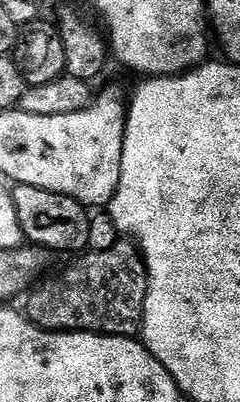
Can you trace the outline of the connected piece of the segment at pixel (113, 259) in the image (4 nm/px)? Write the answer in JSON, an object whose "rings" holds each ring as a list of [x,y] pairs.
{"rings":[[[121,239],[109,251],[88,252],[78,261],[75,274],[67,273],[60,281],[44,280],[26,294],[27,320],[48,331],[135,337],[143,323],[143,304],[147,294],[147,275],[138,245],[130,239]]]}

